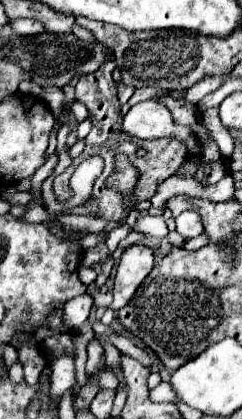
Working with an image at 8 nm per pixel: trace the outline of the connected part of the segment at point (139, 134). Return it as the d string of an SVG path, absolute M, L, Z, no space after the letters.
M144 100L132 106L128 114L124 116L122 126L124 126L124 132L142 140L176 138L176 140L186 142L188 136L192 134L190 128L178 126L172 120L170 110L158 100Z

